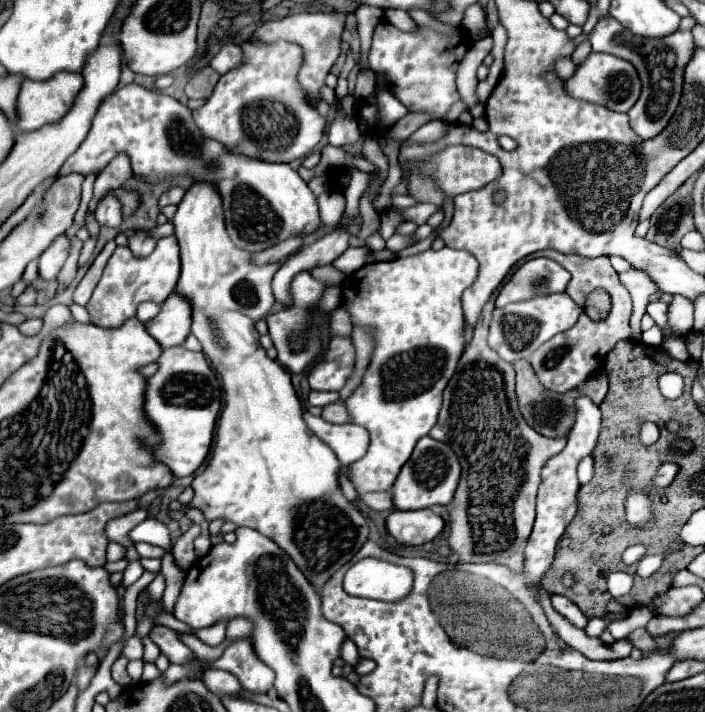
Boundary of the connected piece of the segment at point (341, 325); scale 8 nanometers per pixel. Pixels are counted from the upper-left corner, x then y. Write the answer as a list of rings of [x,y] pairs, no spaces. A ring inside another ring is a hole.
[[[339,305],[333,313],[331,313],[331,333],[333,335],[351,335],[351,317],[345,311],[345,305]]]

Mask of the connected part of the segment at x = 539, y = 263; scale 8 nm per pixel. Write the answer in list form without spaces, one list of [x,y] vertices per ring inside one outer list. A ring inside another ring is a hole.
[[[537,257],[523,263],[497,297],[497,307],[547,293],[561,293],[569,283],[569,273],[553,259]]]

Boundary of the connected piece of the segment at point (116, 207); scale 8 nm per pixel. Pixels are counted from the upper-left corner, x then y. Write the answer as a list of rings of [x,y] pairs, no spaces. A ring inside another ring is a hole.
[[[112,191],[98,203],[94,215],[100,226],[118,227],[122,223],[122,206]]]

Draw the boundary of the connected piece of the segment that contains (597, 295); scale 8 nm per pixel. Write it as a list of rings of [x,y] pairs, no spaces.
[[[593,291],[593,293],[587,297],[585,313],[587,313],[593,321],[605,319],[607,313],[609,313],[609,309],[611,309],[611,297],[609,297],[605,291]]]

